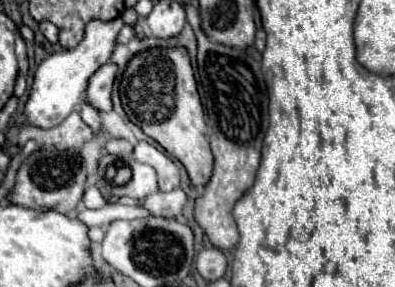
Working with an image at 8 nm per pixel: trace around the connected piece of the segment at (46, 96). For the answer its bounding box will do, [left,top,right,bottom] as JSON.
[25,17,123,129]

